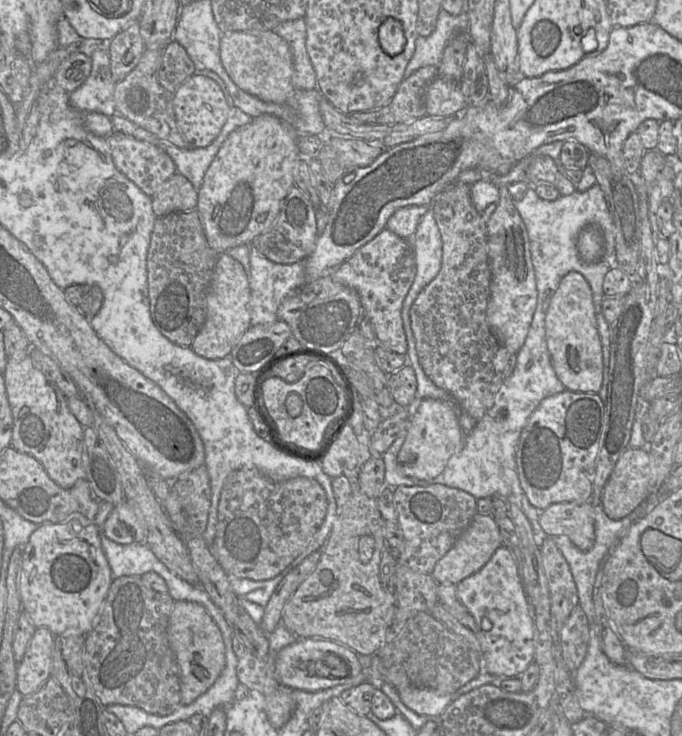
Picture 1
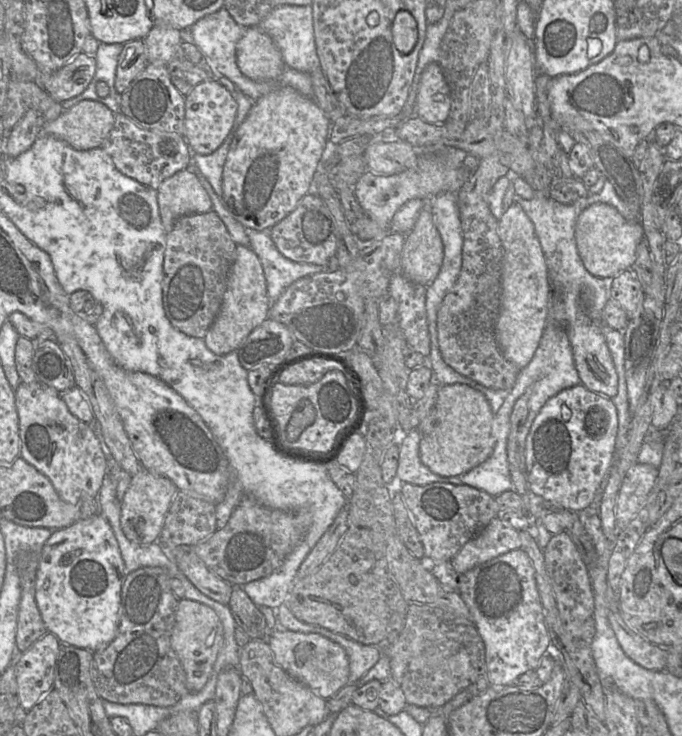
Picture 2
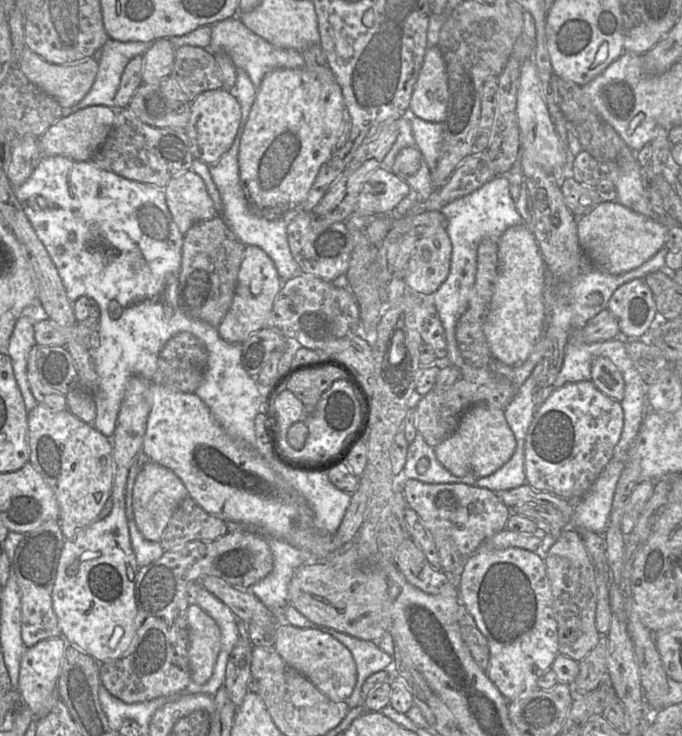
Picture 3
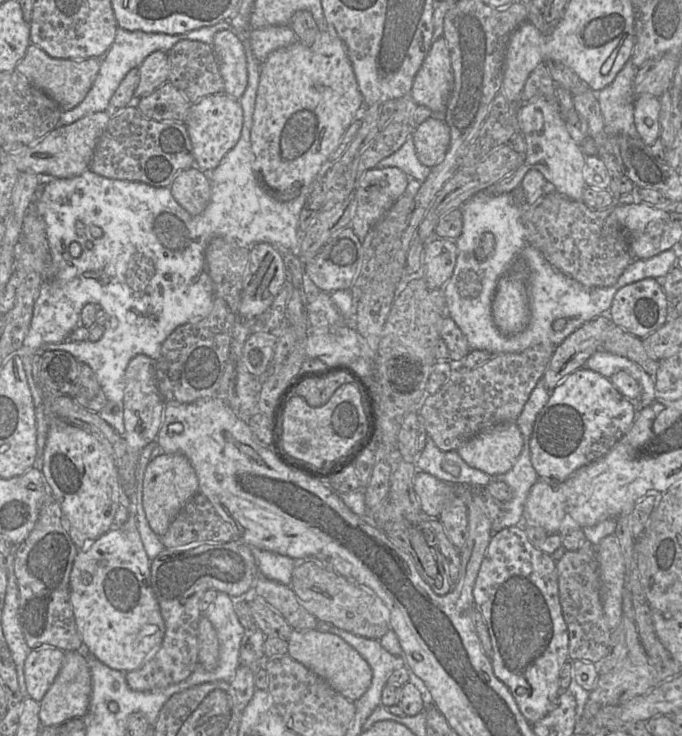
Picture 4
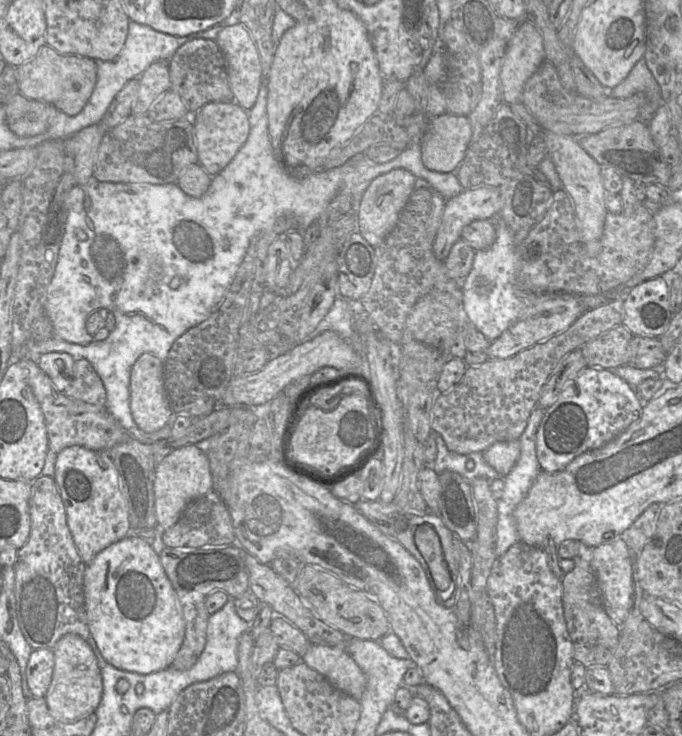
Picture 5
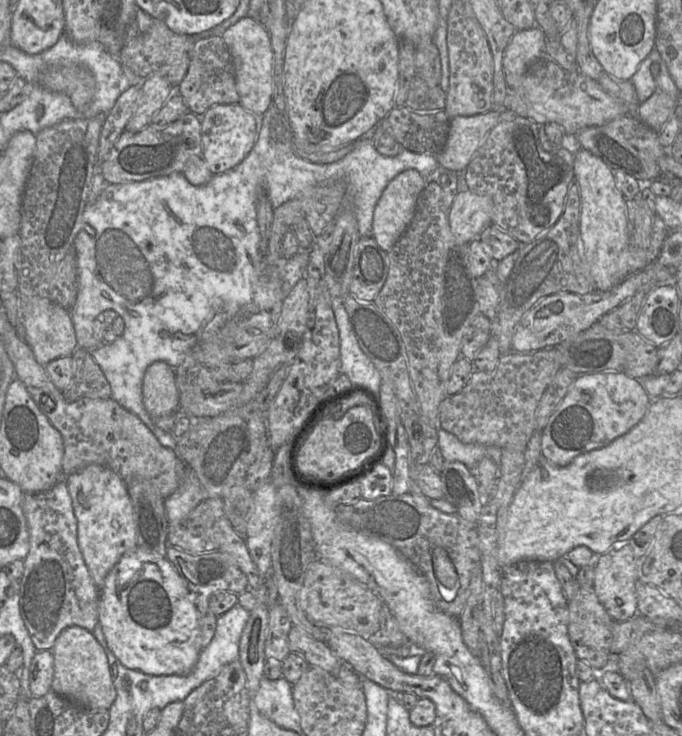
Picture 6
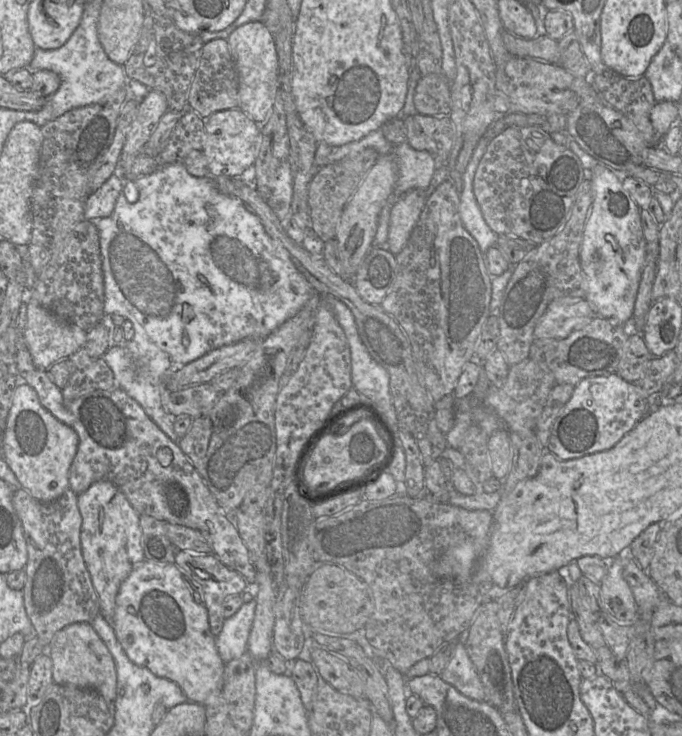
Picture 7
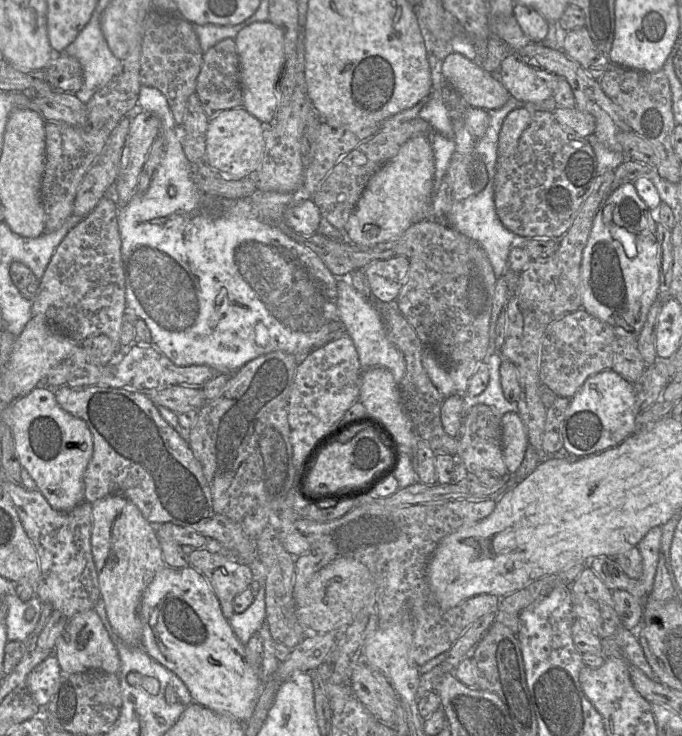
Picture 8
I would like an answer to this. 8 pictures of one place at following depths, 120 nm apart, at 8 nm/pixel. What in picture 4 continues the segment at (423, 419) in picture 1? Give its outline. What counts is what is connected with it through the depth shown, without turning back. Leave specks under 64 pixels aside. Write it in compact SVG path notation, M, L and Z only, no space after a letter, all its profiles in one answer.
M512 421L478 433L456 451L470 467L496 476L513 467L523 445L523 436L516 422Z

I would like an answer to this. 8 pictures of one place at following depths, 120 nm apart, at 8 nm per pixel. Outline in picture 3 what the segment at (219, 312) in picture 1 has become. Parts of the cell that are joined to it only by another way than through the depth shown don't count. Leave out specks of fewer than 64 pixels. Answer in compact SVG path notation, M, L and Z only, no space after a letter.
M254 245L245 246L232 304L217 327L220 337L230 343L243 343L252 334L264 328L282 284L283 281L266 252Z

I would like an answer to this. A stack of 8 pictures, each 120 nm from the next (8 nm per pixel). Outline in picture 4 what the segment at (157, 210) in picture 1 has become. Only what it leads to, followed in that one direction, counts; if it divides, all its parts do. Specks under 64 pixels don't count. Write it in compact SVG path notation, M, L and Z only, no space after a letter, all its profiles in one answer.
M194 166L178 173L169 186L176 202L191 216L200 215L211 197L211 182Z

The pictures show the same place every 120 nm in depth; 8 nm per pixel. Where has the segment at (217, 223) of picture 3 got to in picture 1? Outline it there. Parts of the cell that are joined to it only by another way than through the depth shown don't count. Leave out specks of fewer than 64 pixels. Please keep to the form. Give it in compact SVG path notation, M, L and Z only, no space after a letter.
M196 210L157 217L147 253L150 314L160 333L171 342L191 347L207 315L207 297L220 254L206 240Z

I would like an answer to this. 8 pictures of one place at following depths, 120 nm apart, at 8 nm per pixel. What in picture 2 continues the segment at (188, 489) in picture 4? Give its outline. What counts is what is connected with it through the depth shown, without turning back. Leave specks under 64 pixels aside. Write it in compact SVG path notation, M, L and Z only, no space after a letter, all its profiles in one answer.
M141 469L131 480L120 506L120 526L125 537L137 545L158 542L165 516L178 488L168 478Z

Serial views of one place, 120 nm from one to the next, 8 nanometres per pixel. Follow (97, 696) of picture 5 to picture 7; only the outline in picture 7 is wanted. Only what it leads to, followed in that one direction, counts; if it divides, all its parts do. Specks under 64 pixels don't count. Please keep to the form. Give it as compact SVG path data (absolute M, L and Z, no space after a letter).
M73 623L55 635L46 648L53 661L53 680L55 684L70 684L81 688L91 688L107 701L117 698L117 671L110 650L95 631L91 623Z

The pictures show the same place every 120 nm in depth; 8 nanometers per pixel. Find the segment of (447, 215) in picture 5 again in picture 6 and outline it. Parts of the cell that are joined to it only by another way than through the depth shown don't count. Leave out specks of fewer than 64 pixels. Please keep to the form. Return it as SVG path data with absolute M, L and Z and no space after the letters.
M470 190L457 191L449 209L451 231L459 244L468 244L478 238L491 223L490 201Z

